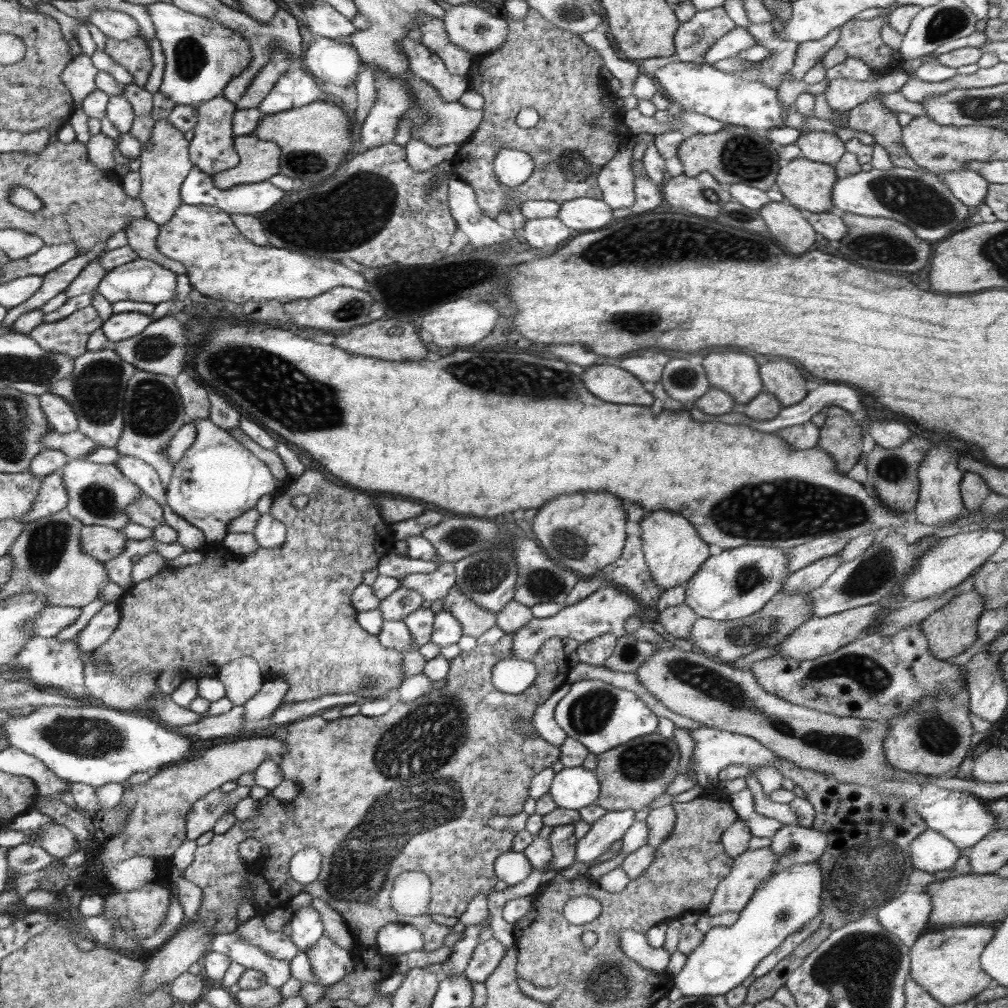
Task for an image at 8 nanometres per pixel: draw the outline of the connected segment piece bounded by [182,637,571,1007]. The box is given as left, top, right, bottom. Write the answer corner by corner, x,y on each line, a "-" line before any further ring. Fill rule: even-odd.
552,637
542,643
542,646
536,651
536,655
534,655
533,663
537,670
537,677
534,679
532,685
520,694
503,693
494,688
493,682
491,681
491,672
498,660
502,660
502,656
498,656
498,652
496,652
498,648
502,650
502,642
500,642
498,646
478,643
472,652
459,651
459,653
450,660
446,684
440,686
440,690
430,690
424,694
424,696
420,696
420,698
416,698
416,700
412,700
412,702
408,702
408,704
398,701
382,716
369,717
358,713
354,716
341,716
335,720
327,721
324,720
320,714
316,714
292,723
290,722
290,725
286,728
288,735
284,738
283,742
285,749
279,755
277,761
279,770
283,773
283,780
291,780
300,788
296,797
290,801
279,801
271,792
268,792
265,797
258,801
259,810
257,810
257,814
251,820
237,821
226,833
215,834
208,844
197,846
192,864
182,873
185,880
202,888
204,896
202,896
202,904
200,904
200,908
198,908
199,918
202,920
202,918
208,918
210,914
214,914
214,920
216,921
214,921
214,925
212,925
212,934
228,935
230,932
235,932
238,925
236,914
238,914
238,906
242,904
242,900
250,900
250,902
258,908
258,915
264,917
266,914
270,914
274,908
288,903
298,892
306,892
306,894
313,896
314,899
322,899
344,919
344,922
350,929
355,944
350,950
352,962
354,962
354,969
346,974
346,976
342,977
342,980
326,987
326,991
324,991
324,995
322,995
321,999
348,999
354,1004
358,1004
358,1006
362,1007
366,1007
366,1004
370,1004
370,1002
374,1000
374,996
383,996
383,994
379,994
378,989
375,987
394,972
394,969
392,969
394,968
394,955
382,955
378,943
376,943
376,936
378,936
378,932
382,926
386,926
386,924
390,923
412,925
422,933
424,952
434,952
434,950
442,948
442,946
444,946
444,939
446,936
453,933
454,929
452,926
439,924
436,919
432,919
431,915
442,914
442,916
458,917
468,908
468,903
470,903
476,893
486,893
486,891
494,890
498,880
494,872
495,860
501,854
511,851
510,848
512,848
512,842
514,842
516,831
514,829
495,829
494,827
490,827
488,822
495,817
510,817
511,815
523,812
524,804
529,797
529,787
531,786
532,778
543,769
551,767
552,763
559,760
561,754
560,749
548,744
548,741
544,740
538,732
524,738
524,736
516,730
516,721
518,721
518,719
532,720
536,707
548,700
550,695
554,694
554,691
566,682
566,676
568,676
571,667
567,661
568,654
563,651
563,639
560,637
-
248,838
258,840
260,846
262,846
261,855
254,862
254,865
245,863
240,859
240,853
238,853
240,844
244,843
244,840
248,840
-
306,847
318,848
324,860
322,860
322,872
320,872
321,874
318,876
318,879
315,882
304,885
293,881
292,876
290,876
289,864
291,858
298,851
-
404,871
424,872
424,874
430,878
432,898
430,898
428,912
422,914
422,916
402,916
402,914
396,914
396,910
392,908
391,890
395,879

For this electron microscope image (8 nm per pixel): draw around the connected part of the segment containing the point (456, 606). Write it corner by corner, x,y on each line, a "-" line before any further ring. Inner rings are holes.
452,586
448,596
443,598
442,606
443,610
450,612
458,620
463,634
472,636
472,638
480,638
486,630
496,626
496,615
480,608
456,586

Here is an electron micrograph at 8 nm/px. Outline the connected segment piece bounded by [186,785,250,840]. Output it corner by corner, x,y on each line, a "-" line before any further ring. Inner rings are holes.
238,785
230,794
224,794
222,790
216,789
208,792
206,796
202,796
189,809
186,820
187,839
197,840
201,834
212,830
214,824
227,810
233,810
238,801
246,798
249,794
248,786

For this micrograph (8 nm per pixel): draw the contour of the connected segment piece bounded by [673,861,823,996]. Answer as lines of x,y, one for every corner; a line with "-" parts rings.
817,861
794,864
770,876
748,900
746,908
739,912
740,916
732,926
714,927
705,933
700,946
687,956
682,970
673,979
674,986
684,996
720,996
740,986
754,972
760,960
821,912
821,876
822,870

